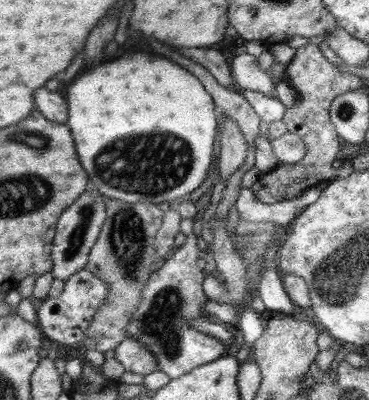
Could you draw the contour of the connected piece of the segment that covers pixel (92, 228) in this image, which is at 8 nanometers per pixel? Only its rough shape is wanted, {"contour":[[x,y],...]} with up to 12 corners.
{"contour":[[84,190],[59,217],[52,277],[88,265],[106,219],[104,196]]}

